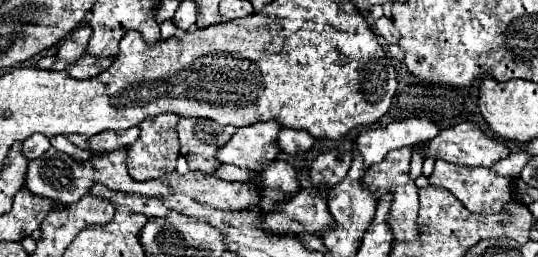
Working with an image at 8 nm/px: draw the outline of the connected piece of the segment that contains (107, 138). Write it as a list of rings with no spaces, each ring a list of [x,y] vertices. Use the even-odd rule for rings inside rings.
[[[129,128],[125,132],[99,132],[97,136],[67,136],[75,146],[83,148],[83,150],[97,150],[97,152],[111,152],[117,148],[127,148],[129,144],[133,144],[133,140],[137,140],[139,136],[139,128]]]

